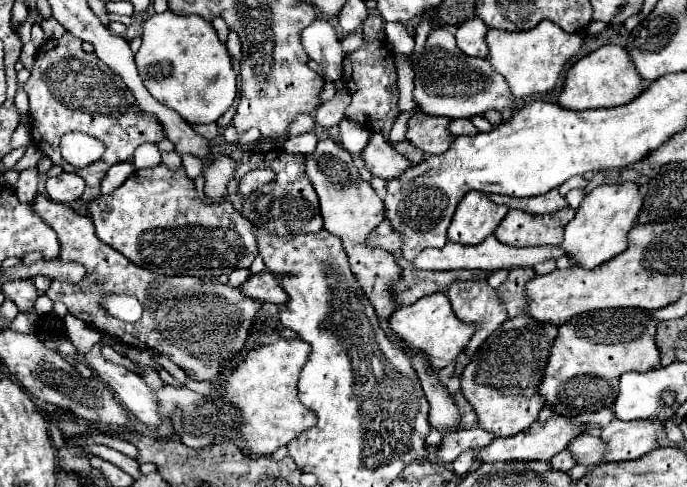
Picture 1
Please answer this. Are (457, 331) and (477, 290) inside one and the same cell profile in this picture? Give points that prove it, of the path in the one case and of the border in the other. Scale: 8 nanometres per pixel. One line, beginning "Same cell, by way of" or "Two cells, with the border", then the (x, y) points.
Two cells, with the border (446, 293), (457, 319), (467, 325), (475, 326), (475, 333), (473, 333), (464, 351)

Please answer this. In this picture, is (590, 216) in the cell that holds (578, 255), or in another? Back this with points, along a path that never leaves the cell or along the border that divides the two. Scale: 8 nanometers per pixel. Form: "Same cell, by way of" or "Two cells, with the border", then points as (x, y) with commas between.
Same cell, by way of (589, 245)

